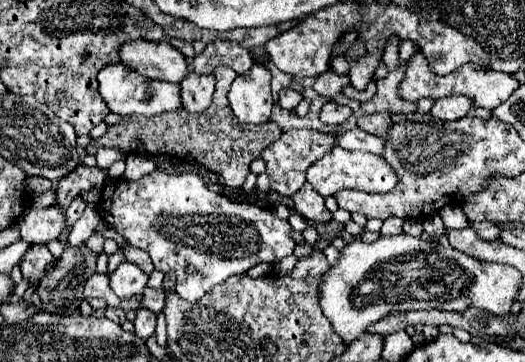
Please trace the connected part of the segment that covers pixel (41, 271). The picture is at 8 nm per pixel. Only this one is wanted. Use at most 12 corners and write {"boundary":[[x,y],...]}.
{"boundary":[[33,245],[21,259],[23,277],[37,285],[55,263],[45,245]]}

